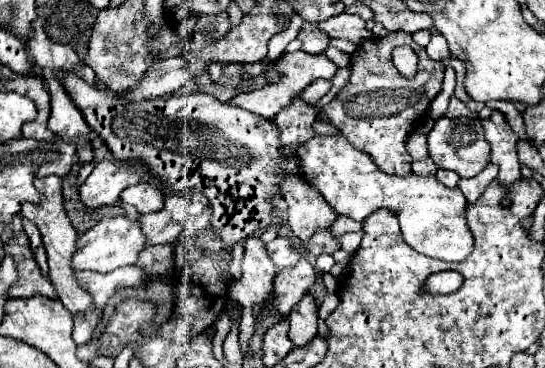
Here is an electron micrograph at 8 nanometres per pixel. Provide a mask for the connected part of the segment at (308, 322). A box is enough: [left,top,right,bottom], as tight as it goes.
[289,296,317,348]

